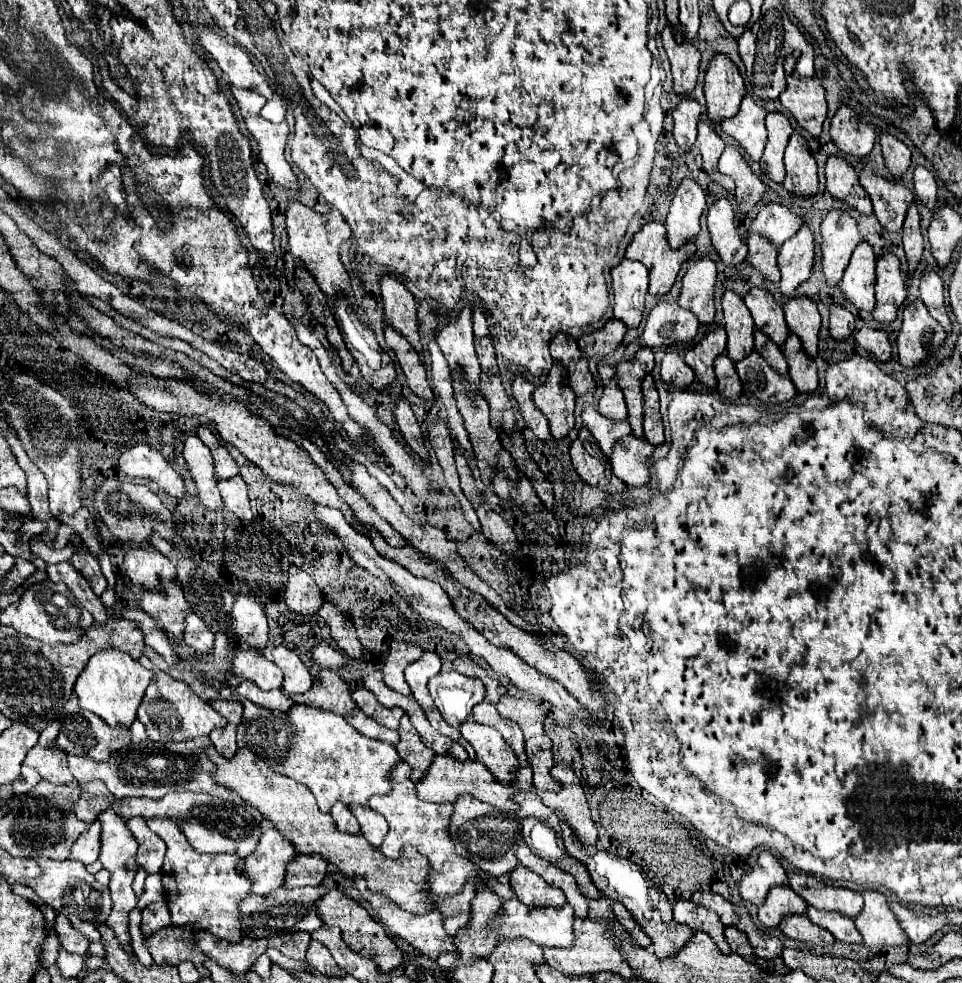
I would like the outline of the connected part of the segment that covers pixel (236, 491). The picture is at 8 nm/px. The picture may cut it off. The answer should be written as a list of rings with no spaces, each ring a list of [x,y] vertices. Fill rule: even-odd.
[[[236,475],[232,479],[226,479],[226,481],[220,479],[218,489],[222,493],[222,499],[224,499],[224,505],[226,505],[228,511],[232,511],[238,519],[242,519],[246,523],[254,523],[246,483],[244,483],[244,479],[240,475]]]

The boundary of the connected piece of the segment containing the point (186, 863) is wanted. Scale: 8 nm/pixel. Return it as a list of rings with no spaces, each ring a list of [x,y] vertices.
[[[148,819],[150,831],[160,835],[168,847],[164,865],[162,865],[162,885],[166,893],[166,905],[172,915],[174,927],[192,927],[192,929],[208,929],[220,939],[238,943],[244,933],[240,931],[240,913],[238,905],[250,893],[252,883],[242,877],[236,865],[242,861],[240,857],[228,853],[206,855],[192,849],[192,845],[184,839],[178,825],[170,819]]]

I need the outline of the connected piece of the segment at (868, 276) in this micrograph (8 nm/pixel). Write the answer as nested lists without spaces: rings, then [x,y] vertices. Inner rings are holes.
[[[862,241],[850,259],[850,265],[844,271],[844,277],[840,281],[840,289],[844,297],[860,311],[874,311],[876,299],[874,299],[874,269],[876,269],[876,257],[872,247]]]

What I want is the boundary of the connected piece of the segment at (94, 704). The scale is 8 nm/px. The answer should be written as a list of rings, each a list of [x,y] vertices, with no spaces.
[[[102,649],[100,653],[92,655],[84,673],[76,679],[74,693],[78,695],[78,703],[82,709],[88,709],[102,717],[110,727],[130,727],[136,719],[136,709],[144,699],[148,685],[152,683],[154,673],[142,667],[138,661],[128,657],[118,649]]]

